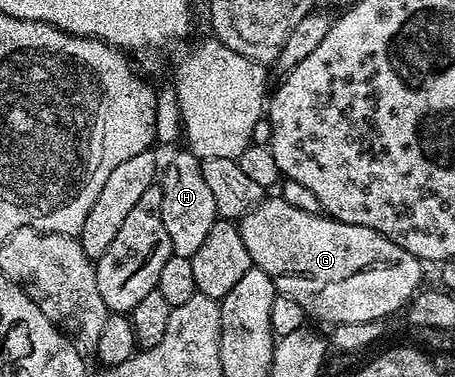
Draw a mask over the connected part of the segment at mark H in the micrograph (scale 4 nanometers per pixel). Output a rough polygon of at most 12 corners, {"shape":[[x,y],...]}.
{"shape":[[192,152],[163,166],[162,223],[192,258],[218,220]]}

